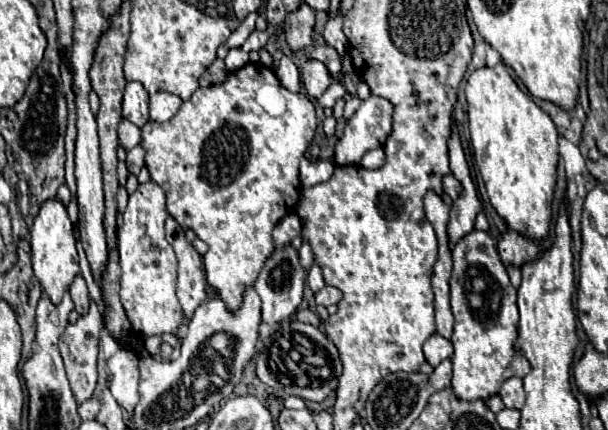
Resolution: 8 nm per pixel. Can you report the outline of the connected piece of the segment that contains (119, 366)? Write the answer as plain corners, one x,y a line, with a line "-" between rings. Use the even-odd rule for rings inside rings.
119,349
109,361
111,371
111,393
117,403
131,414
139,401
139,359
129,349

